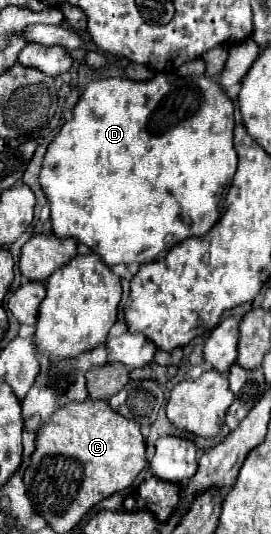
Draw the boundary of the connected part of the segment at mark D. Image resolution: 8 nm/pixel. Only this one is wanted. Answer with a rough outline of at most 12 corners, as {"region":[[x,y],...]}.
{"region":[[90,82],[40,172],[52,232],[146,264],[220,218],[234,100]]}

